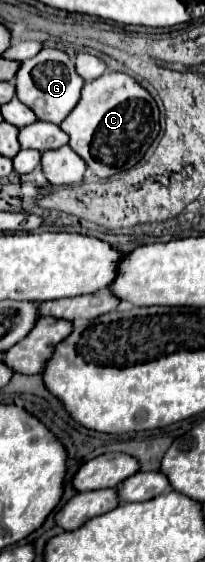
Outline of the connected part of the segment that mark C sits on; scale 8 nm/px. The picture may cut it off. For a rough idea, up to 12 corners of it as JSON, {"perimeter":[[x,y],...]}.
{"perimeter":[[124,72],[86,82],[60,124],[96,176],[132,168],[160,132]]}

